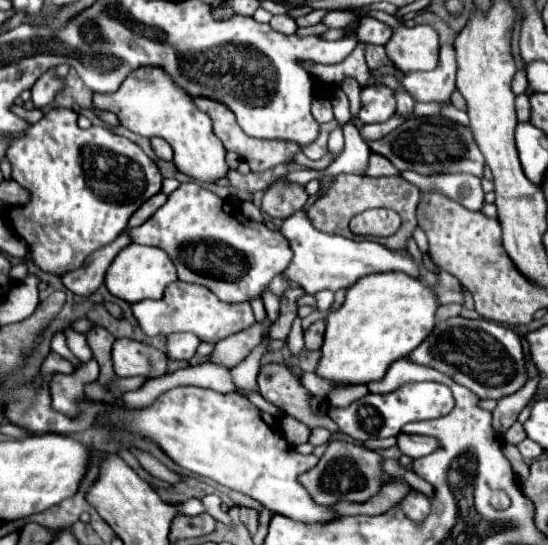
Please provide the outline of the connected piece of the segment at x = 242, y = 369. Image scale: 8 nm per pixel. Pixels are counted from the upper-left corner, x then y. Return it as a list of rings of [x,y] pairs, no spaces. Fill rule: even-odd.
[[[268,331],[264,333],[262,337],[262,343],[236,367],[230,369],[230,375],[236,383],[236,387],[242,387],[242,389],[252,389],[252,391],[258,391],[258,385],[256,385],[256,373],[260,369],[260,359],[266,351],[266,339],[268,339]]]

